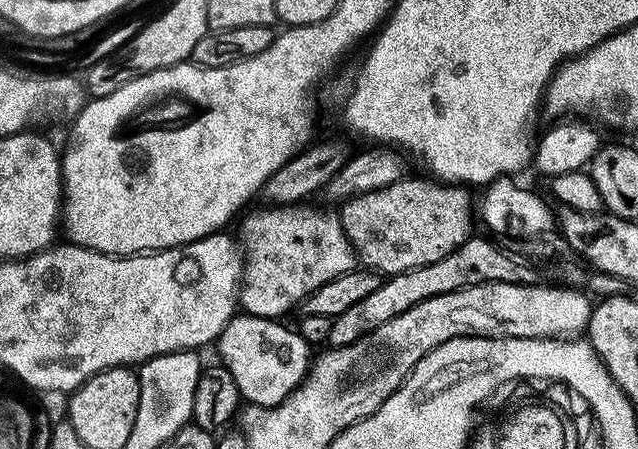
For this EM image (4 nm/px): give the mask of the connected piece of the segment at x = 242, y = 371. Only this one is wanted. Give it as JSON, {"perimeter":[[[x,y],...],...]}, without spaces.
{"perimeter":[[[246,313],[232,315],[218,337],[218,347],[218,362],[233,373],[240,396],[253,407],[281,405],[281,401],[301,385],[313,362],[312,344],[304,341],[298,330],[291,328],[290,331],[283,321]]]}

